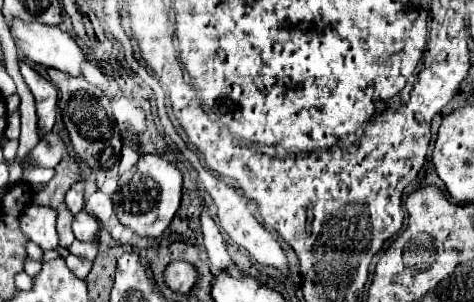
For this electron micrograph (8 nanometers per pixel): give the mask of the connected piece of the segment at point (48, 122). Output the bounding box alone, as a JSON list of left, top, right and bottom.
[19,59,57,133]

